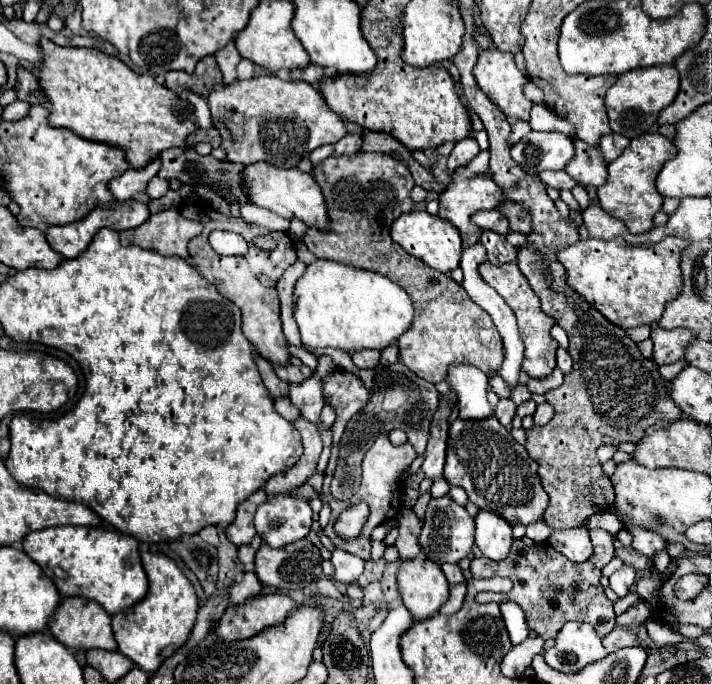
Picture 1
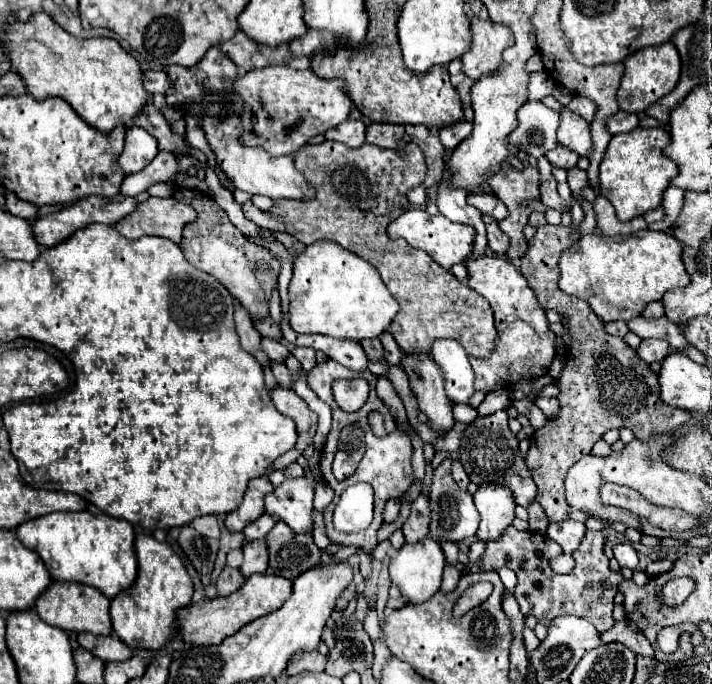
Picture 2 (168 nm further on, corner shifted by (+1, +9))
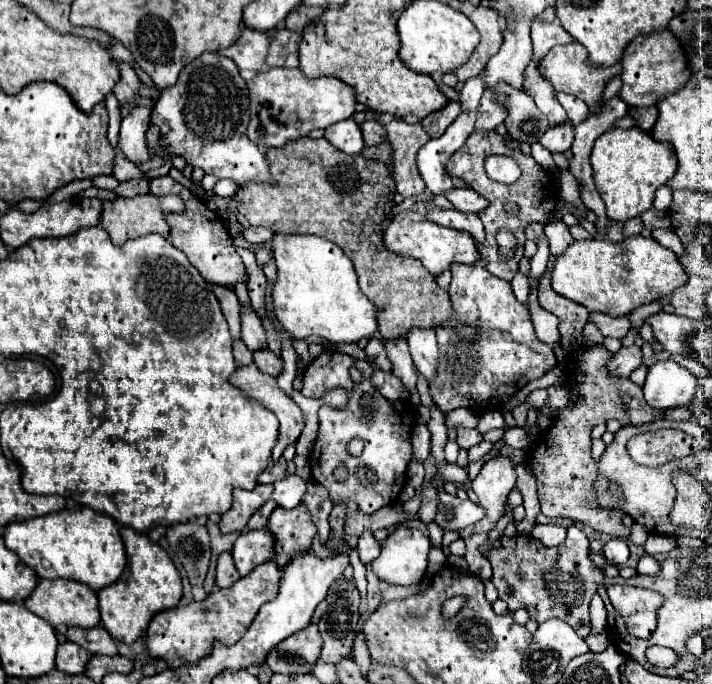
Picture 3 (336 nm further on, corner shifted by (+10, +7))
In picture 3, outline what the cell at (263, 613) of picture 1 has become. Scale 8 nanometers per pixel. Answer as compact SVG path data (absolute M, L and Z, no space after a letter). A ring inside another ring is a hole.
M268 561L264 565L258 565L250 575L238 579L232 587L218 589L218 591L210 593L204 601L192 601L186 607L174 607L174 609L166 609L166 611L158 613L150 621L150 627L148 627L148 651L150 651L150 655L164 659L170 667L178 667L178 665L184 665L190 661L200 661L202 657L206 657L206 653L210 653L214 641L222 641L224 645L236 643L248 631L248 627L254 621L254 617L258 615L260 607L264 603L276 599L278 583L280 583L280 571L274 569L274 565L270 565L270 561Z

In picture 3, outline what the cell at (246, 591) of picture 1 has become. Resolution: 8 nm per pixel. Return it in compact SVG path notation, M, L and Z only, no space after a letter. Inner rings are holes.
M266 529L242 531L232 549L232 557L234 557L238 573L244 577L256 565L266 563L270 559L272 545L274 541L270 541L270 533L266 533Z

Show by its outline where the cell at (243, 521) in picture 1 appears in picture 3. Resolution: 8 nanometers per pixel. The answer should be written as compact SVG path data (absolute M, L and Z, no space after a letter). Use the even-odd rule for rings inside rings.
M258 485L252 491L246 489L234 489L234 503L226 515L220 519L220 531L222 533L232 533L232 531L242 531L248 523L248 519L258 511L272 495L272 485Z

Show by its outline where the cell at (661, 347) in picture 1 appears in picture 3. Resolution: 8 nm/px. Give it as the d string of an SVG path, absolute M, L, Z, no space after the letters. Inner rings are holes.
M638 345L632 347L622 347L612 359L610 359L610 373L618 377L630 377L630 373L640 367L644 361L642 349Z

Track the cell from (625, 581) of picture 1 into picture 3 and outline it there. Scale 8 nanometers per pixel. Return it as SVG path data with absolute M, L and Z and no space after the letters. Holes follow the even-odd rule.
M610 539L606 545L604 545L604 557L610 565L616 565L616 567L622 567L626 561L628 561L628 543L624 539Z

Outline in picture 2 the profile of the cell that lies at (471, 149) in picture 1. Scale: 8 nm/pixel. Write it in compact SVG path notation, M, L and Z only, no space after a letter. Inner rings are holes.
M457 121L455 125L449 125L449 127L443 127L439 129L439 137L441 137L441 143L447 147L447 149L455 149L469 133L471 133L473 125L469 121Z

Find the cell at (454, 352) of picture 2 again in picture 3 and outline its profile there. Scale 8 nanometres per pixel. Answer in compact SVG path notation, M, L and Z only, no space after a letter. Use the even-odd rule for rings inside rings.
M414 329L406 335L406 341L410 345L410 353L414 357L414 363L422 377L432 383L438 375L438 363L440 363L440 347L436 341L436 333L432 329Z

